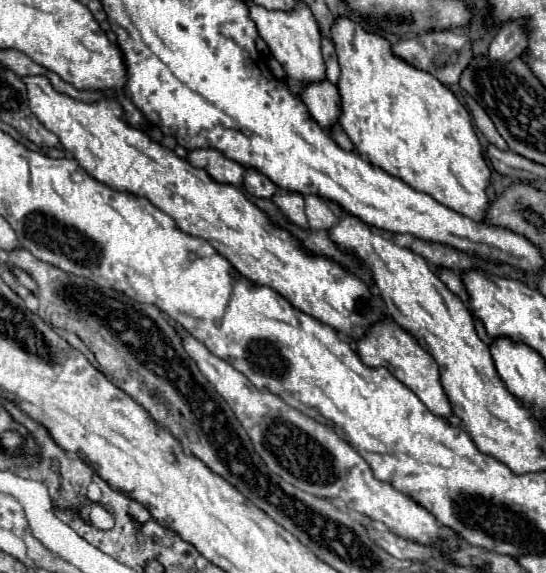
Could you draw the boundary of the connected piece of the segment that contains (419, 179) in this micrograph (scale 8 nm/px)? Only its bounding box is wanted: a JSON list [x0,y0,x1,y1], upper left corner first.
[331,16,491,220]

